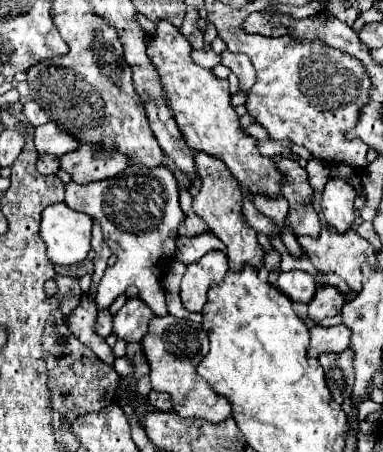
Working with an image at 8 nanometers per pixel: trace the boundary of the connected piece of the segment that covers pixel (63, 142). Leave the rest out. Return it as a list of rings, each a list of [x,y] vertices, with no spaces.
[[[52,121],[34,129],[34,145],[40,155],[54,155],[54,157],[62,157],[64,153],[78,149],[78,143],[74,141],[74,137],[64,133]]]

